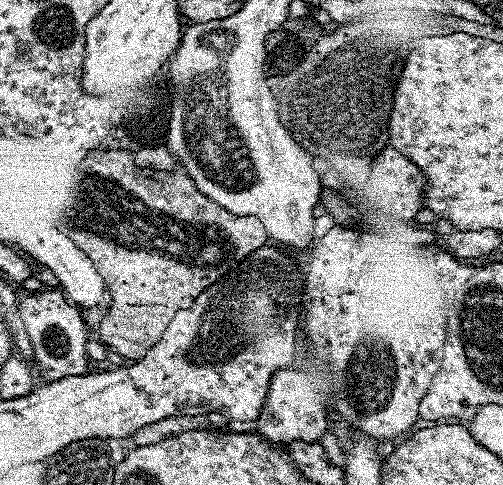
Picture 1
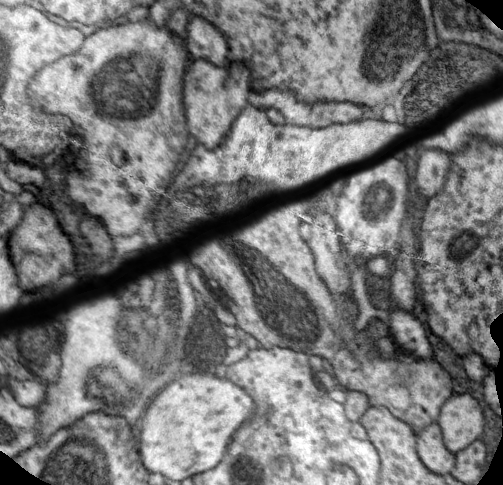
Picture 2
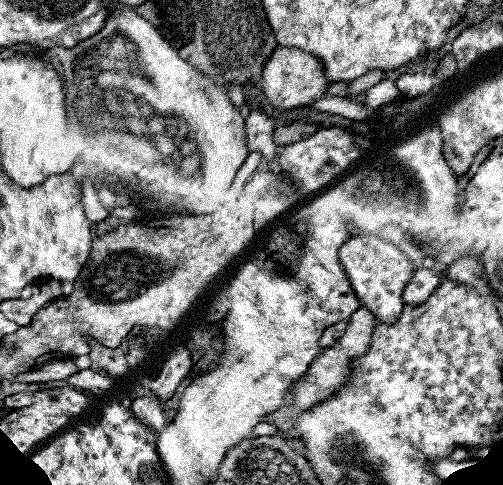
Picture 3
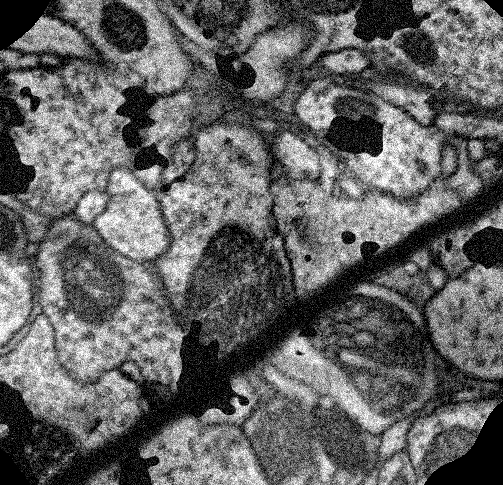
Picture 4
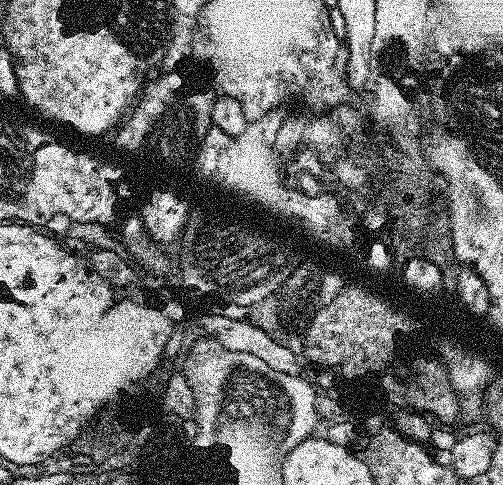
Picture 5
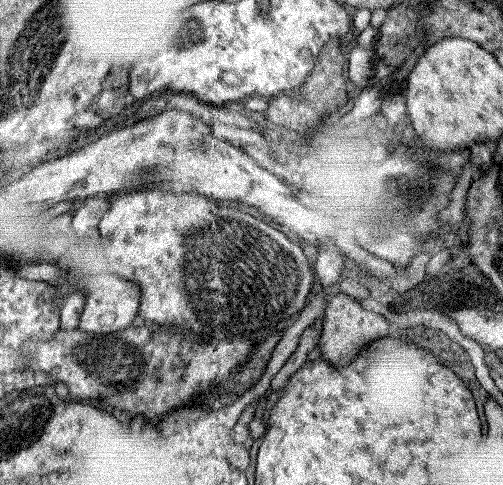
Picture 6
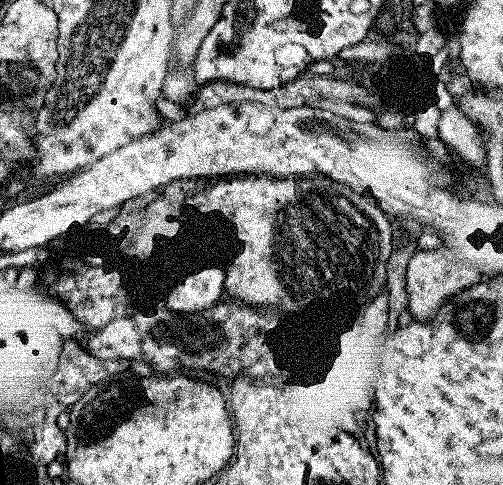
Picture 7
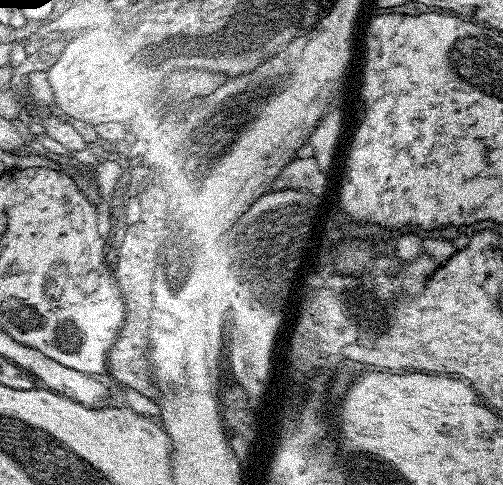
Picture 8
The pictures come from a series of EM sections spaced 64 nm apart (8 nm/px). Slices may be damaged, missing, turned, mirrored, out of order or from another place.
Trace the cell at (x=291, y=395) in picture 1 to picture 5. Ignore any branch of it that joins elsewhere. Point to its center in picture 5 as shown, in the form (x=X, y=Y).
(x=221, y=174)

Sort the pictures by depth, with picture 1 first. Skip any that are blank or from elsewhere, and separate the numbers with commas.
1, 2, 3, 4, 5, 6, 7, 8

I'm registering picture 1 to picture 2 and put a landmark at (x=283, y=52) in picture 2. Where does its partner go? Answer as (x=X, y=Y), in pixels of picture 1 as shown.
(x=235, y=479)

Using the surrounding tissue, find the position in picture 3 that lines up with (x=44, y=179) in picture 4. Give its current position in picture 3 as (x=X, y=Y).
(x=459, y=323)

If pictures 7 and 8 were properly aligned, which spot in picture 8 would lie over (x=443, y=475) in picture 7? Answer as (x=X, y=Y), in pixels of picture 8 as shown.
(x=498, y=157)

